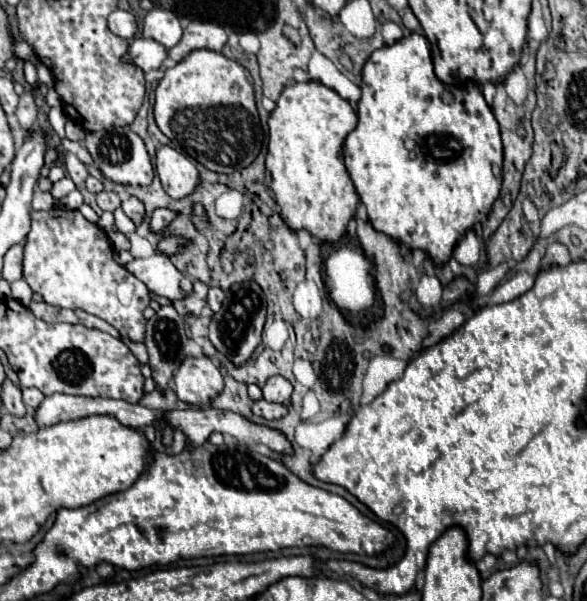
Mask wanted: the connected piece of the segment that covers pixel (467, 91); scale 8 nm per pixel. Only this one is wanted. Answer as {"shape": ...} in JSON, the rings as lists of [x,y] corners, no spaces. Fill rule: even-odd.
{"shape":[[[405,34],[405,38],[401,38],[397,44],[393,46],[383,46],[381,50],[375,50],[371,54],[371,58],[367,60],[365,68],[363,68],[363,86],[361,86],[361,102],[359,102],[359,108],[357,108],[357,116],[359,116],[359,124],[357,128],[347,136],[345,140],[345,148],[343,148],[343,154],[345,154],[345,166],[347,166],[347,172],[355,184],[355,190],[361,198],[361,202],[365,204],[367,208],[367,214],[369,214],[369,222],[371,226],[377,230],[377,232],[383,232],[387,234],[391,240],[407,246],[407,248],[413,248],[413,250],[425,250],[431,260],[435,262],[435,266],[441,266],[445,264],[451,256],[453,256],[453,250],[455,246],[459,244],[459,240],[477,224],[477,222],[483,222],[489,214],[491,214],[491,208],[493,208],[493,202],[499,198],[499,190],[501,190],[501,168],[503,168],[503,146],[501,146],[501,136],[499,136],[499,124],[491,112],[491,108],[487,106],[481,90],[473,84],[473,82],[467,82],[463,88],[459,86],[447,86],[443,82],[439,82],[439,78],[435,76],[433,72],[433,62],[431,62],[431,50],[429,50],[429,42],[427,38],[423,38],[421,34]],[[407,140],[413,140],[415,146],[413,150],[407,150],[405,148],[405,142]]]}

